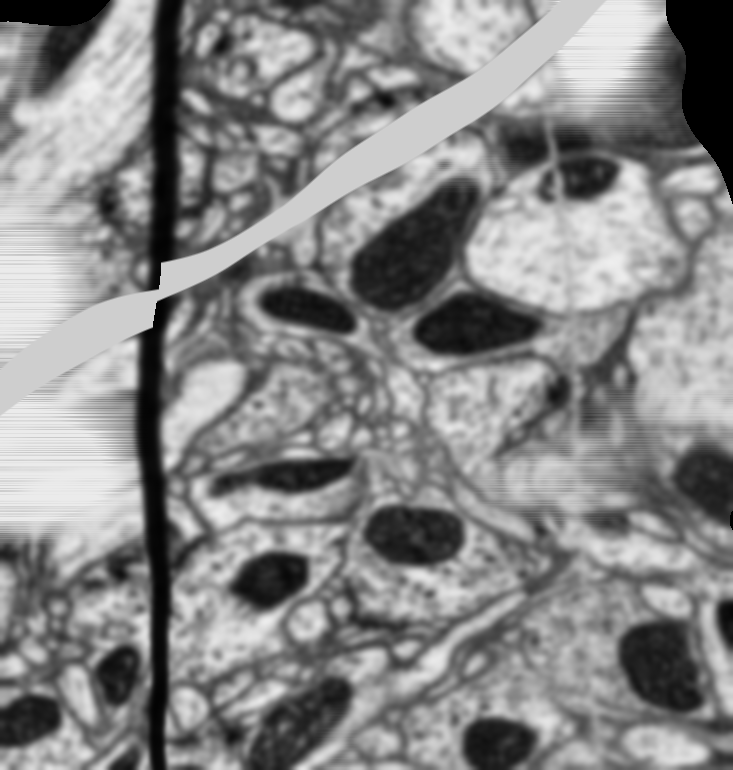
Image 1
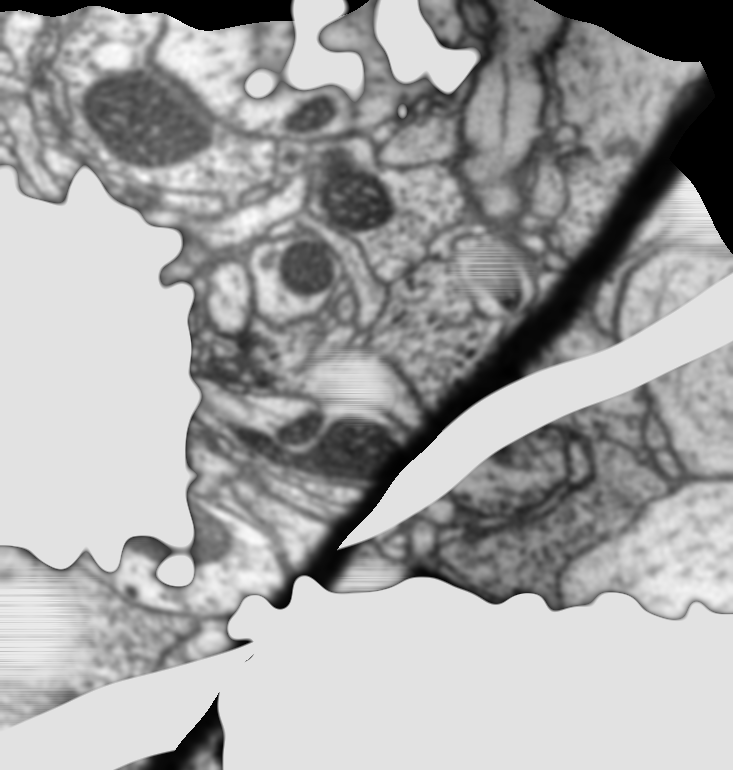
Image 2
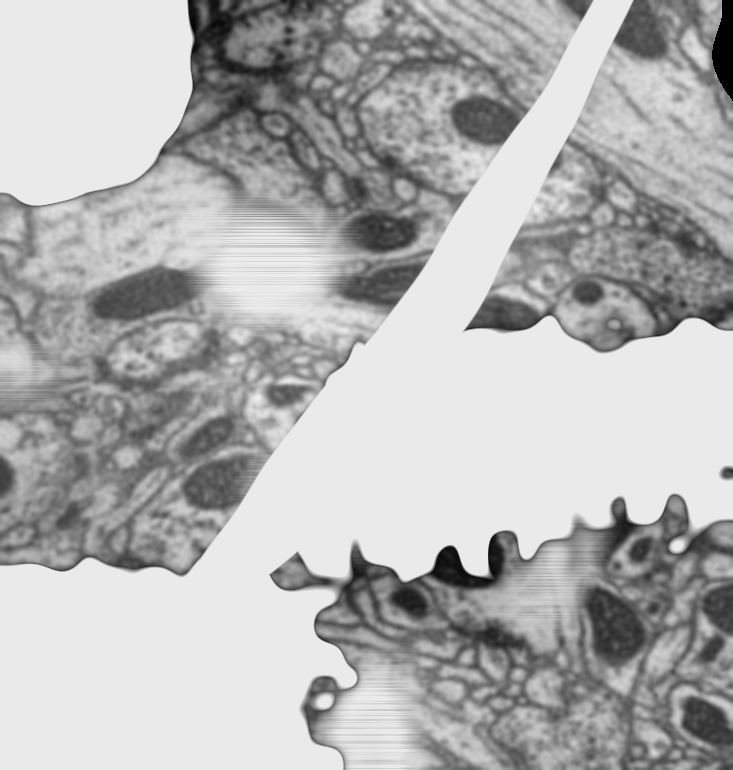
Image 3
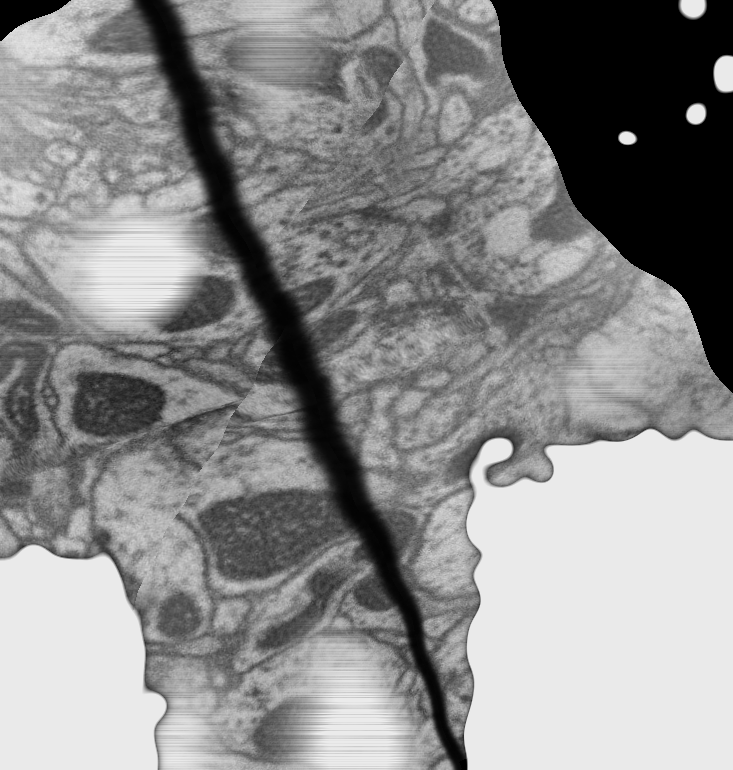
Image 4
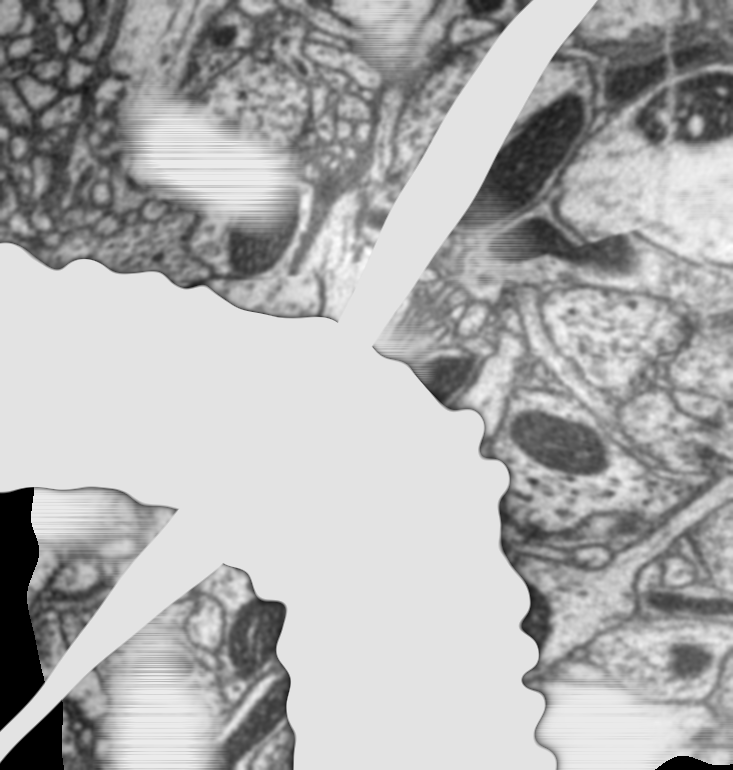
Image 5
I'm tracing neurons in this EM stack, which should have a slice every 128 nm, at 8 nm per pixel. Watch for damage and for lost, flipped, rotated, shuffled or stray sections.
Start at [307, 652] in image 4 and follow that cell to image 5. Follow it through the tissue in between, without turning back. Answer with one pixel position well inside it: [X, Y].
[248, 109]

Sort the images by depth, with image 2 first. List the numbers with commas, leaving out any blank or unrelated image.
2, 5, 1, 3, 4

